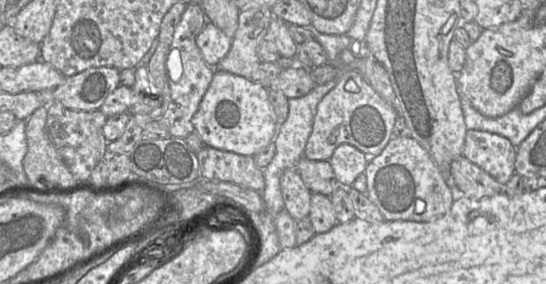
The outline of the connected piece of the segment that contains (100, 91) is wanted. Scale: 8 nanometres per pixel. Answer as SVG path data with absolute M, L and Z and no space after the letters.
M111 67L89 68L65 78L52 91L53 100L68 109L95 111L119 85L120 70Z

